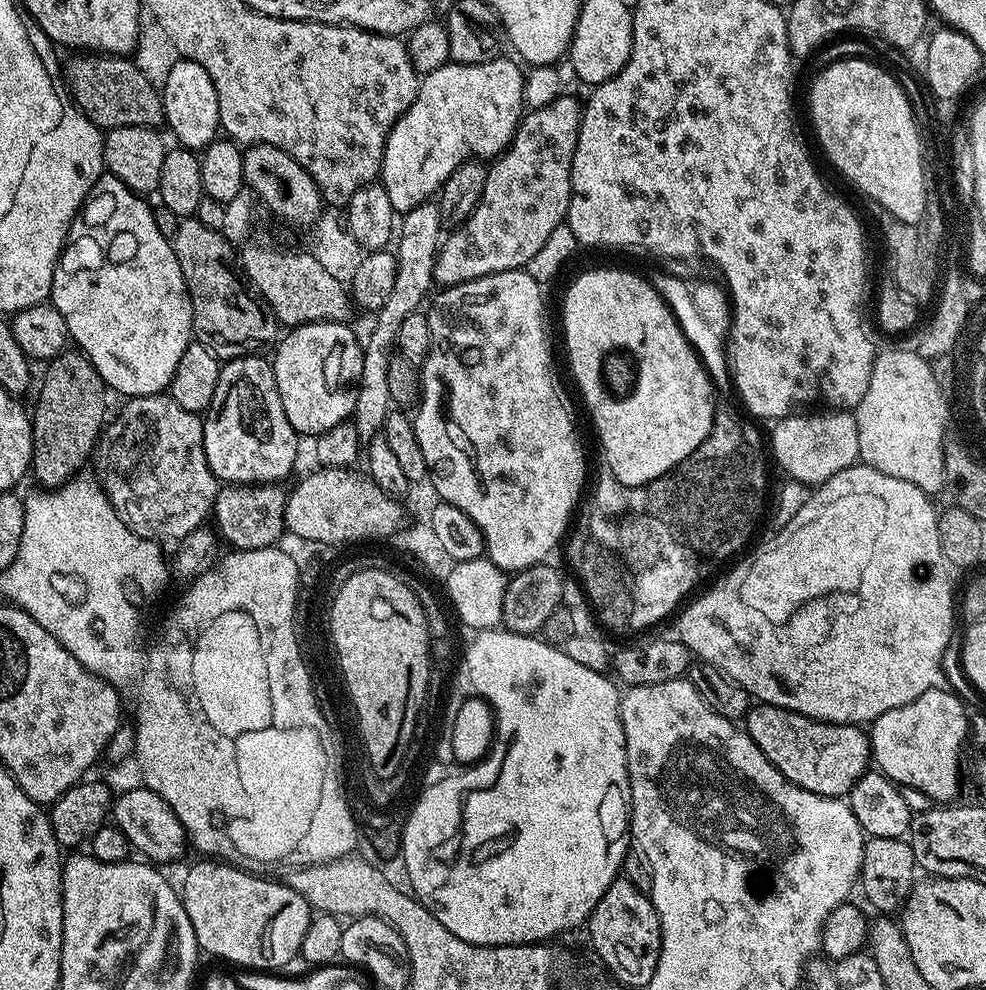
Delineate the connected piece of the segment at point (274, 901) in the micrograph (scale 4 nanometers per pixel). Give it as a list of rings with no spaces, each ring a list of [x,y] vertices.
[[[212,858],[201,859],[201,864],[196,864],[184,876],[184,892],[182,888],[182,899],[184,901],[184,909],[190,918],[190,926],[194,926],[194,934],[196,942],[201,953],[209,952],[212,956],[217,956],[220,960],[229,960],[232,964],[241,964],[239,967],[244,970],[280,970],[283,964],[288,964],[292,959],[301,955],[300,947],[306,936],[307,928],[310,926],[314,917],[314,909],[306,902],[306,898],[302,898],[302,894],[298,894],[292,890],[287,883],[275,884],[272,880],[263,880],[260,876],[251,876],[248,872],[243,872],[240,868],[231,868],[228,862],[217,862]]]

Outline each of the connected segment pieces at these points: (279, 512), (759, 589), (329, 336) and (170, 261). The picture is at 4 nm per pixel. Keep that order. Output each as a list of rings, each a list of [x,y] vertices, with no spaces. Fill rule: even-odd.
[[[233,484],[217,491],[216,503],[212,506],[211,515],[216,516],[215,531],[225,545],[245,552],[270,548],[277,543],[280,535],[285,535],[284,506],[286,492],[276,484]]]
[[[857,462],[834,474],[813,491],[806,506],[802,506],[802,510],[798,510],[798,514],[794,514],[794,518],[790,518],[790,522],[786,522],[786,526],[775,533],[776,537],[765,548],[758,549],[753,556],[748,556],[735,565],[736,576],[732,576],[732,580],[736,580],[736,584],[728,584],[728,592],[716,592],[709,587],[705,596],[698,597],[688,609],[685,607],[679,613],[678,639],[693,657],[712,664],[718,671],[725,672],[731,680],[738,682],[738,686],[748,691],[749,697],[755,698],[761,704],[773,704],[808,716],[812,720],[864,726],[886,714],[886,710],[894,710],[898,706],[906,706],[906,702],[914,702],[918,694],[941,683],[940,667],[944,664],[944,651],[952,640],[954,572],[940,545],[938,509],[931,502],[930,496],[918,486],[884,474],[863,462]],[[740,576],[760,576],[760,580],[756,580],[756,584],[748,580],[748,588],[744,588],[744,580],[740,580]]]
[[[344,322],[302,324],[275,345],[276,360],[271,361],[274,378],[278,382],[282,410],[286,410],[286,418],[290,418],[290,426],[294,426],[297,434],[317,437],[345,423],[355,413],[356,389],[364,369],[364,348],[348,326]]]
[[[111,174],[101,176],[100,181],[92,187],[92,192],[84,201],[84,207],[81,208],[76,223],[72,225],[71,239],[65,244],[54,270],[50,297],[50,302],[62,314],[62,318],[66,322],[71,343],[88,357],[88,361],[98,370],[105,385],[113,393],[121,392],[121,397],[124,398],[161,395],[171,385],[174,370],[178,370],[178,362],[181,361],[182,354],[194,340],[192,335],[192,303],[188,297],[188,287],[184,281],[182,266],[178,266],[178,258],[172,249],[171,240],[167,240],[162,234],[162,230],[158,230],[158,225],[154,222],[154,211],[151,207],[148,208],[148,204],[144,200],[147,199],[143,195],[130,191],[117,176]]]

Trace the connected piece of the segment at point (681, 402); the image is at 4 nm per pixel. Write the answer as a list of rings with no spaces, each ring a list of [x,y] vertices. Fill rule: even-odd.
[[[596,268],[593,272],[582,273],[564,296],[564,344],[568,347],[568,364],[572,367],[572,376],[580,387],[580,396],[588,407],[588,416],[596,427],[596,436],[604,447],[603,463],[618,482],[626,486],[650,483],[654,478],[669,472],[674,465],[681,464],[710,434],[712,422],[716,418],[718,396],[712,393],[712,380],[704,369],[707,368],[705,361],[701,360],[691,342],[684,337],[676,316],[644,276],[635,276],[620,268]]]

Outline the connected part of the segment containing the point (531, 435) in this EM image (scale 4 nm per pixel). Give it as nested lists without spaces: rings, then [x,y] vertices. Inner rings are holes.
[[[526,270],[495,272],[465,284],[457,284],[455,288],[443,289],[440,294],[444,300],[440,300],[440,304],[432,300],[430,304],[436,312],[433,312],[430,307],[426,312],[430,322],[430,334],[436,332],[436,368],[440,368],[440,376],[444,376],[441,382],[448,380],[446,384],[452,384],[452,415],[450,416],[456,416],[456,420],[451,420],[444,414],[441,414],[437,420],[420,420],[424,428],[436,428],[437,433],[436,460],[432,460],[432,432],[424,432],[424,440],[428,440],[426,466],[430,481],[432,480],[430,484],[441,495],[443,503],[458,506],[458,510],[462,510],[475,522],[480,533],[484,535],[486,556],[508,574],[518,573],[523,568],[529,568],[549,559],[548,555],[555,550],[556,543],[564,536],[564,531],[567,528],[569,531],[570,521],[585,491],[584,448],[580,445],[579,434],[576,433],[577,417],[574,412],[564,412],[564,404],[560,404],[560,394],[556,393],[556,387],[552,385],[552,379],[557,373],[552,368],[552,354],[548,350],[548,342],[544,334],[544,296],[540,293],[540,288],[542,288],[541,281],[530,278]],[[476,376],[516,376],[516,384],[520,384],[516,392],[520,392],[520,396],[516,396],[512,388],[508,388],[508,392],[500,392],[500,388],[496,388],[496,380],[476,380]],[[472,444],[476,444],[476,456],[480,456],[480,472],[484,472],[484,484],[472,484]]]

